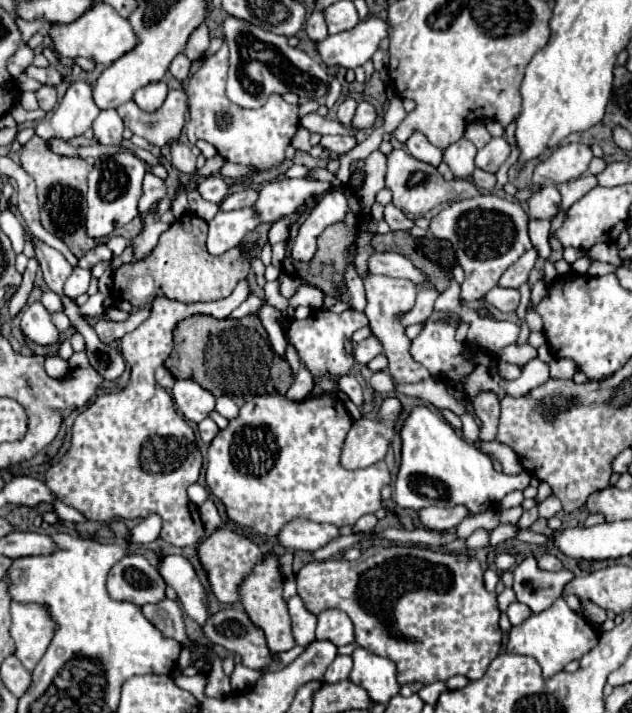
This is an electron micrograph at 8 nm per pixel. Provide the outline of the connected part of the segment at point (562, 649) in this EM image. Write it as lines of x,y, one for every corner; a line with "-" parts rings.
559,597
543,613
527,617
519,627
511,627
507,651
517,653
517,655
535,657
543,669
543,677
549,679
555,673
559,673
569,661
581,659
587,651
597,647
597,641
599,641
597,631
587,621
583,621
575,611
571,611
563,597

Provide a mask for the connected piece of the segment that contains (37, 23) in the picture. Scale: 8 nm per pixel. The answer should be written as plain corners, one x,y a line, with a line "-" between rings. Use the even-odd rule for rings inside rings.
17,19
17,27
23,35
23,41
27,43
31,39
33,33
37,33
41,27
43,27
43,21
41,19
35,19
35,21
23,21
23,19

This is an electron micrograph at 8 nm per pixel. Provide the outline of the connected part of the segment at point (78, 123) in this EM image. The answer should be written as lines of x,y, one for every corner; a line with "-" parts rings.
77,81
67,89
55,113
49,119
37,123
35,133
45,141
53,137
69,141
83,135
93,125
97,113
99,109
91,97
91,85
85,81

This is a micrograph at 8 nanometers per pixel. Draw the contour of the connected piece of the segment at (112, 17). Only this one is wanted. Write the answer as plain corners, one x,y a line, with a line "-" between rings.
97,3
85,15
81,15
75,23
69,25
49,25
49,35
53,37
55,49
63,57
87,57
101,65
111,65
121,55
129,53
137,45
137,35
133,33
127,19
123,19
111,5

